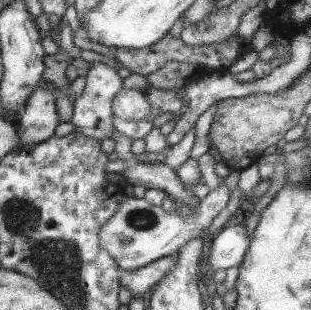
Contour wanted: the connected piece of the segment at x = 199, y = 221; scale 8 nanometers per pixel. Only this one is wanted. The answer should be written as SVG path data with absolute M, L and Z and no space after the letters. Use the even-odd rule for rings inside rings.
M221 181L213 191L201 191L198 205L191 215L180 219L174 210L165 212L143 199L126 197L118 204L118 209L111 218L99 226L99 245L107 251L121 271L134 271L160 257L172 255L193 236L204 235L213 217L226 207L229 196L230 192Z

